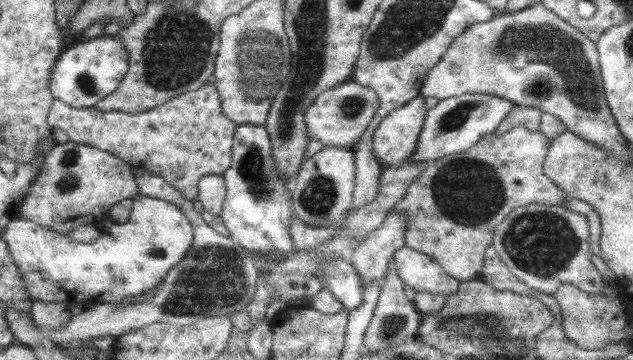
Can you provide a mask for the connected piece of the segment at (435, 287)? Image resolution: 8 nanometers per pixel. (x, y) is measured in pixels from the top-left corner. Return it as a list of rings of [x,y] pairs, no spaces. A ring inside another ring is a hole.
[[[404,246],[394,252],[393,261],[399,278],[416,292],[452,295],[460,282],[448,275],[429,255]]]

